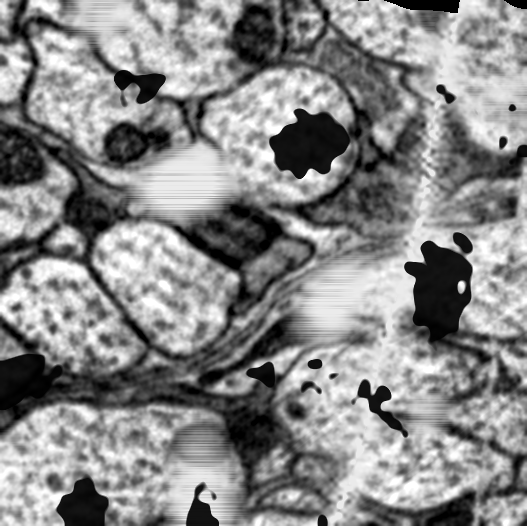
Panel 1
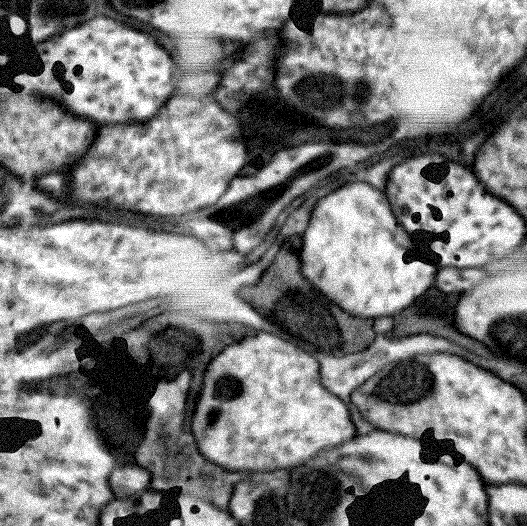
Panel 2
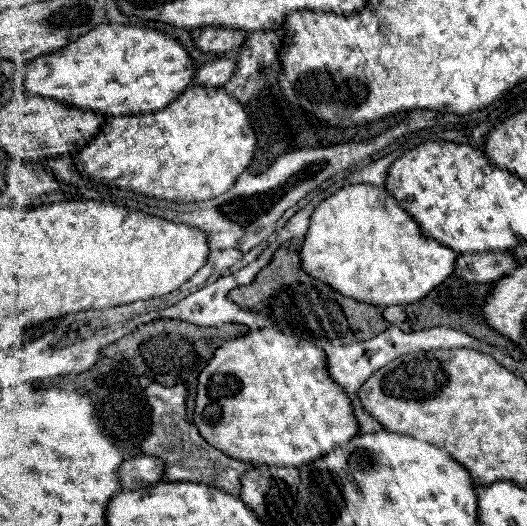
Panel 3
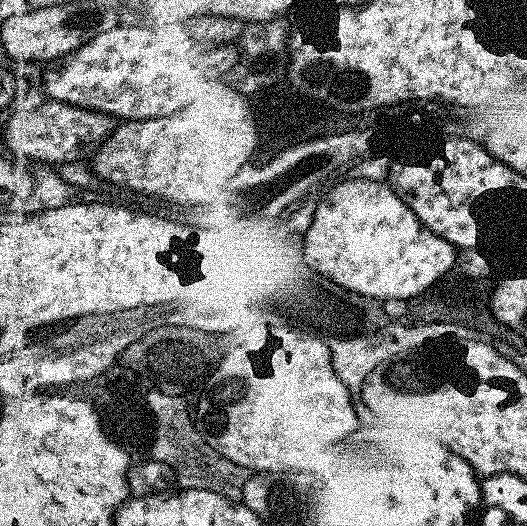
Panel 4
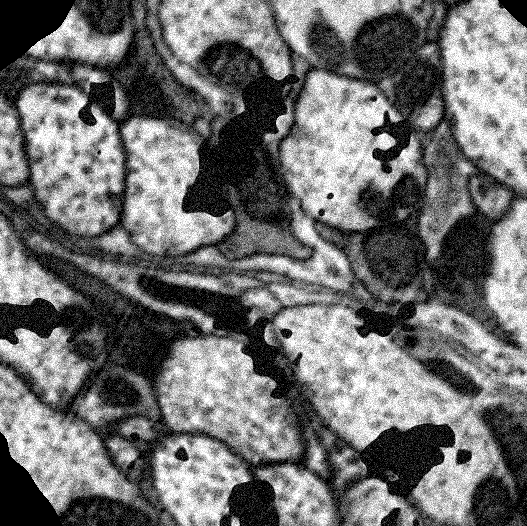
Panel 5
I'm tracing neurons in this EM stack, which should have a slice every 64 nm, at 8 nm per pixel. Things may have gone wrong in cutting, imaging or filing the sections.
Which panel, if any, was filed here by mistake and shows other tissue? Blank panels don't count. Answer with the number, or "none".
none

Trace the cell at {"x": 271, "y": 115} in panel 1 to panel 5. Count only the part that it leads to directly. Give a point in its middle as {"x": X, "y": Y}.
{"x": 348, "y": 137}

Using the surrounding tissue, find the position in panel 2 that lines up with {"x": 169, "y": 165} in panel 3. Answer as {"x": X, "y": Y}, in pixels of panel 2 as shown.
{"x": 164, "y": 178}

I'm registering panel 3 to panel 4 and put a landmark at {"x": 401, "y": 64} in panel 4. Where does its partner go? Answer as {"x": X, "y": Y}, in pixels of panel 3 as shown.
{"x": 404, "y": 71}

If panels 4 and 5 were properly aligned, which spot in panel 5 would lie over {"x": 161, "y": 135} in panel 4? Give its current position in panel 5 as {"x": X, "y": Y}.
{"x": 243, "y": 433}

